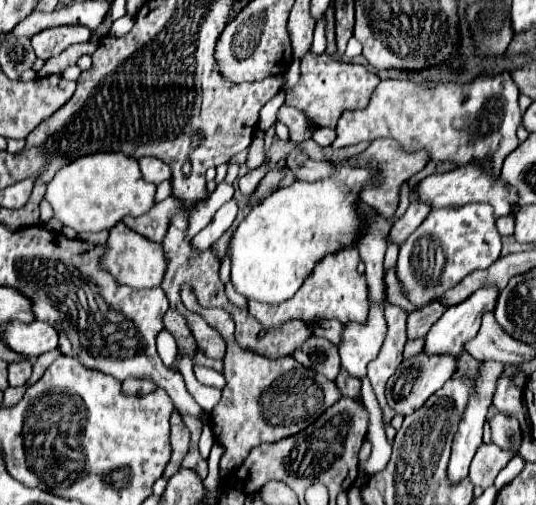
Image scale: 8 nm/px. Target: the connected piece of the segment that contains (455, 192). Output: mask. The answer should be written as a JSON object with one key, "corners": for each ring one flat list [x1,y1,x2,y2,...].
{"corners":[[465,164,465,166,459,166,445,174,427,176,419,184,417,196,419,196,419,200,429,200,433,204,433,208,461,206,461,204,469,204,469,202,487,202,495,208,495,218,509,216,513,212,513,208,517,206,517,198,519,198,519,196,515,196,515,188,507,188,507,184,503,184,501,178,491,180,491,172,483,172,483,168,475,168,475,164]]}

